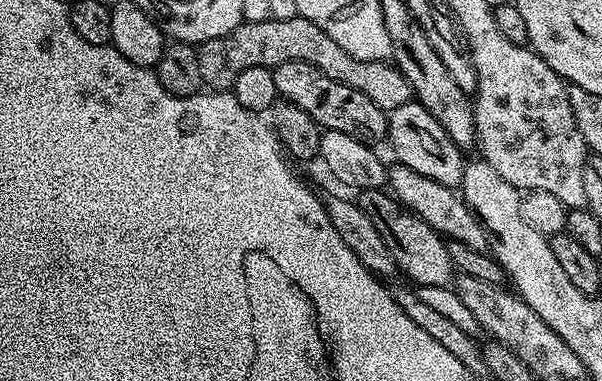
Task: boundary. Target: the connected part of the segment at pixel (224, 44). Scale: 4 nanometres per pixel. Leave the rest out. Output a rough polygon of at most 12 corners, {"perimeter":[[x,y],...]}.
{"perimeter":[[302,16],[244,19],[200,45],[202,83],[302,60],[391,112],[411,100],[392,63],[360,61]]}

